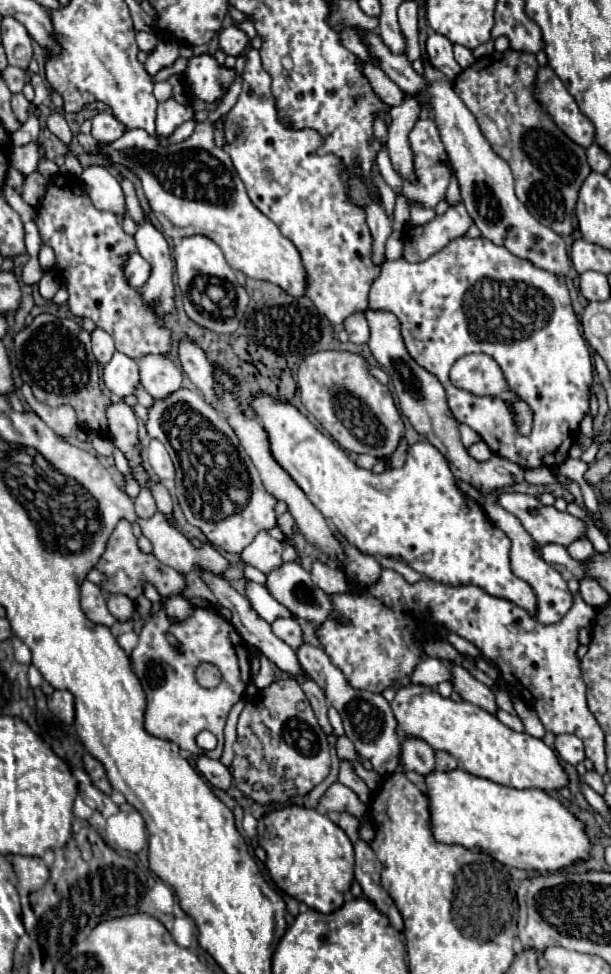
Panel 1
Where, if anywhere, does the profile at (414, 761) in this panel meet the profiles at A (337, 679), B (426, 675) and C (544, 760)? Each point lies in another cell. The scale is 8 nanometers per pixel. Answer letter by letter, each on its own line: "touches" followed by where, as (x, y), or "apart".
A: touches (399, 751)
B: apart
C: touches (421, 739)

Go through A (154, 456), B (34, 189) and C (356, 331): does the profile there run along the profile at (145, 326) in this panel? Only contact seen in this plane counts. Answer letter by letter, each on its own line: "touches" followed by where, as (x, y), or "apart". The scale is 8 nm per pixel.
A: apart
B: touches (43, 194)
C: apart

